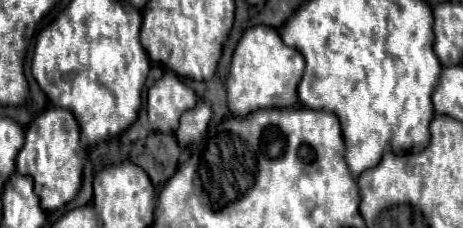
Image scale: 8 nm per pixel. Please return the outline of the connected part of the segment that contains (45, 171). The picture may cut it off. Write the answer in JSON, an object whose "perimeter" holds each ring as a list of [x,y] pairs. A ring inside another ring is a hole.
{"perimeter":[[[49,107],[27,126],[25,143],[17,155],[17,171],[31,175],[41,209],[55,211],[67,205],[79,191],[82,182],[85,151],[80,147],[79,125],[69,109]]]}

